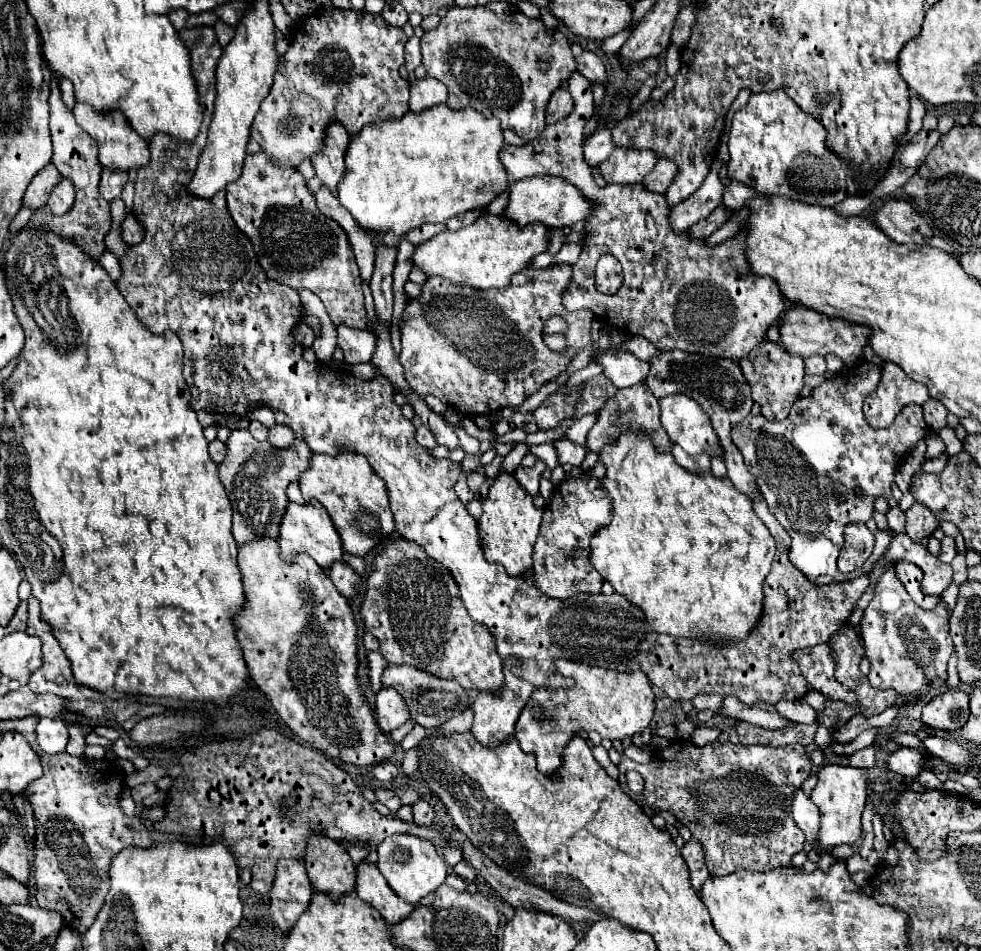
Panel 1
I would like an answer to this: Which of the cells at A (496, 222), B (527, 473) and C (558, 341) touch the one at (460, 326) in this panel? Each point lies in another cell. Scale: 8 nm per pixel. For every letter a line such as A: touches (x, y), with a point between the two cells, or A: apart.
A: touches (474, 286)
B: apart
C: touches (552, 348)

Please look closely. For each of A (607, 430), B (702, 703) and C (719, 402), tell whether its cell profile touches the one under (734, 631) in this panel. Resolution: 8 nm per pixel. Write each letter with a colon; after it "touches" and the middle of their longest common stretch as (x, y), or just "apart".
A: touches (637, 429)
B: apart
C: touches (737, 488)

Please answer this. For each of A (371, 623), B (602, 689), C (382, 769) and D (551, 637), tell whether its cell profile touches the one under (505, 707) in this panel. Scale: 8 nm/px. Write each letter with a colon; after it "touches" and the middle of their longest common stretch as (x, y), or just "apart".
A: touches (499, 687)
B: touches (521, 711)
C: apart
D: touches (524, 679)

